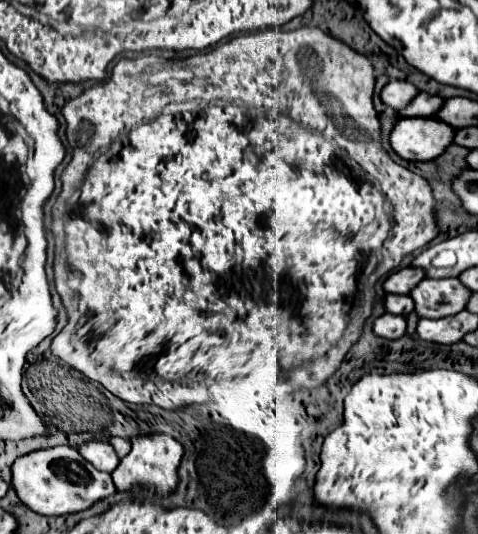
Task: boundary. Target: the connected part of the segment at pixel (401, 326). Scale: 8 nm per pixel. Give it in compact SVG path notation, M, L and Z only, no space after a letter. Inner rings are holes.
M381 315L373 323L373 333L383 339L397 339L405 333L405 317L403 315Z

